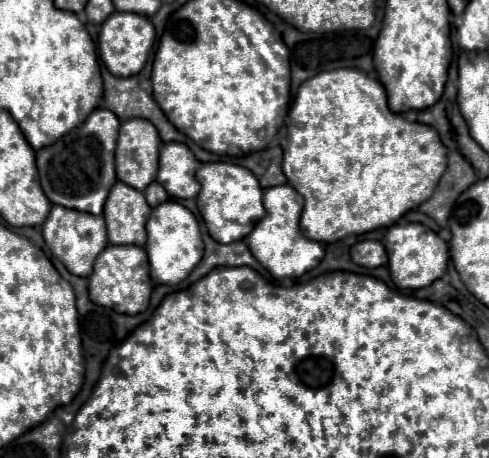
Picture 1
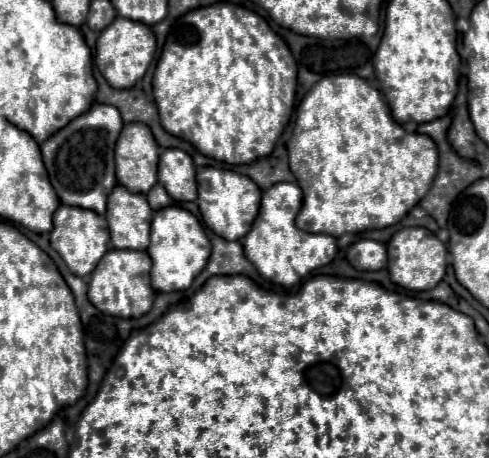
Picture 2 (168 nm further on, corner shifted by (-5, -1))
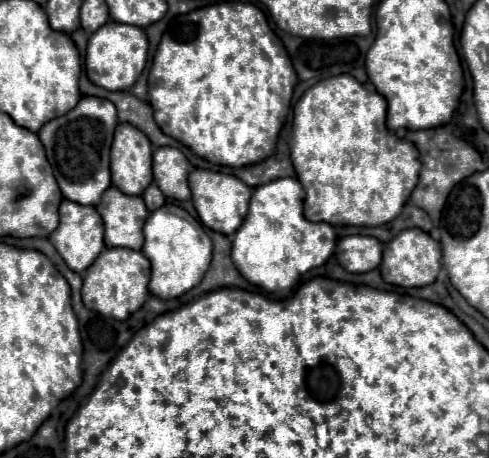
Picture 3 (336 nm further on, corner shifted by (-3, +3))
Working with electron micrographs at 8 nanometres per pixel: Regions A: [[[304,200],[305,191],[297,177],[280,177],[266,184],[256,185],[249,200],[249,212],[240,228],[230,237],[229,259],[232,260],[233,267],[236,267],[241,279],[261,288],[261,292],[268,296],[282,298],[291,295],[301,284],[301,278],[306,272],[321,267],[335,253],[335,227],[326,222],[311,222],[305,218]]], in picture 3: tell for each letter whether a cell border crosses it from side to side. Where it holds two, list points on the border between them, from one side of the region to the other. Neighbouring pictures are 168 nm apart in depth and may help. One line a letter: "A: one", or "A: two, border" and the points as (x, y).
A: one

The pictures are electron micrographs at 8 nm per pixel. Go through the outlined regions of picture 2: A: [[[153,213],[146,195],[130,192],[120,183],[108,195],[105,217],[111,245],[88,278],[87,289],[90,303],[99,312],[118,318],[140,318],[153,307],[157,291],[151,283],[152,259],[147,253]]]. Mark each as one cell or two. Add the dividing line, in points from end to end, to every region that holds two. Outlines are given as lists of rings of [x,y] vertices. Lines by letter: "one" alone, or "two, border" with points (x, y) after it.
A: two, border (110, 247), (128, 248), (146, 251)

